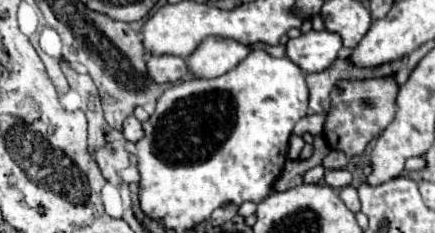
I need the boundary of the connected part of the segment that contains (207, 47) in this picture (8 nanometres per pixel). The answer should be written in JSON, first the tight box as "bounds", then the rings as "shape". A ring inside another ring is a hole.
{"bounds":[188,36,250,78],"shape":[[[212,36],[206,38],[194,50],[194,56],[190,56],[188,60],[190,60],[190,70],[198,78],[218,78],[230,72],[234,66],[238,66],[248,54],[250,48],[236,40]]]}

